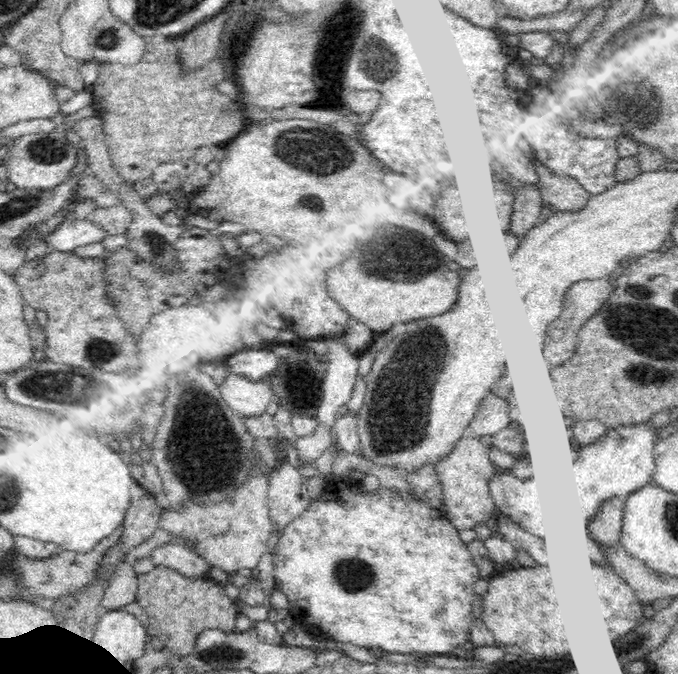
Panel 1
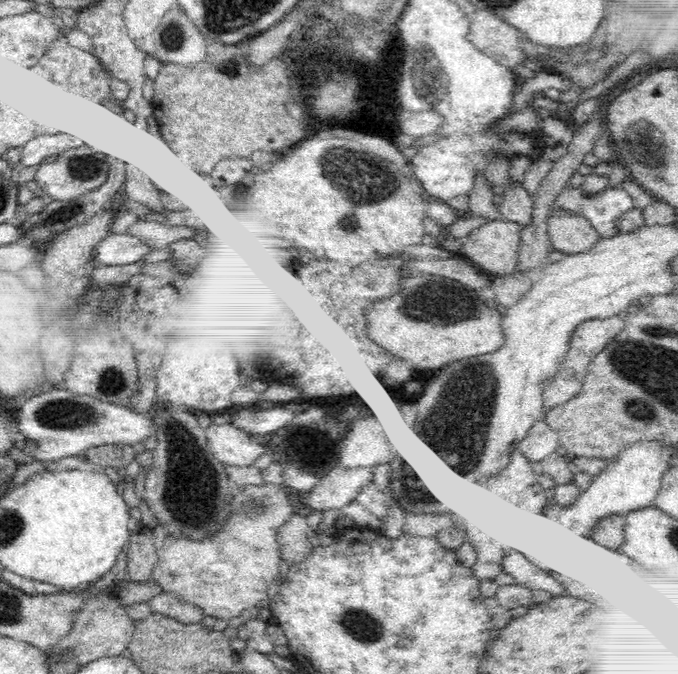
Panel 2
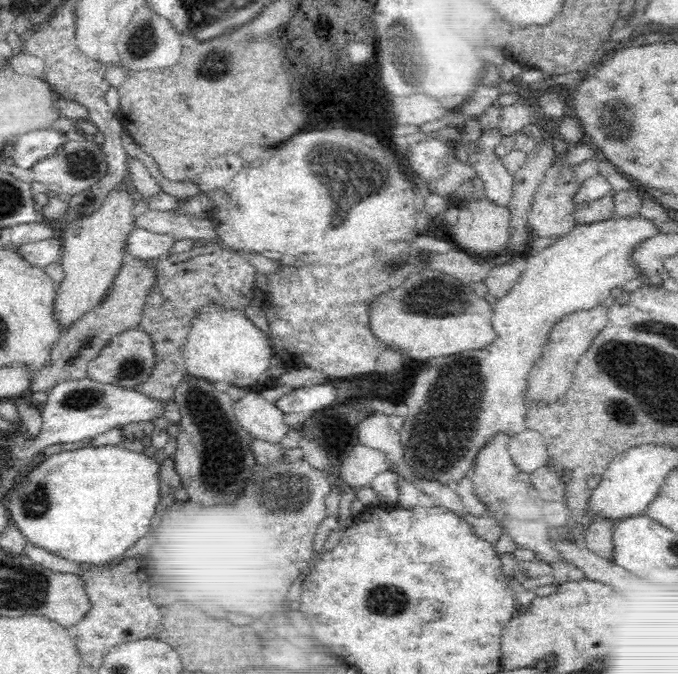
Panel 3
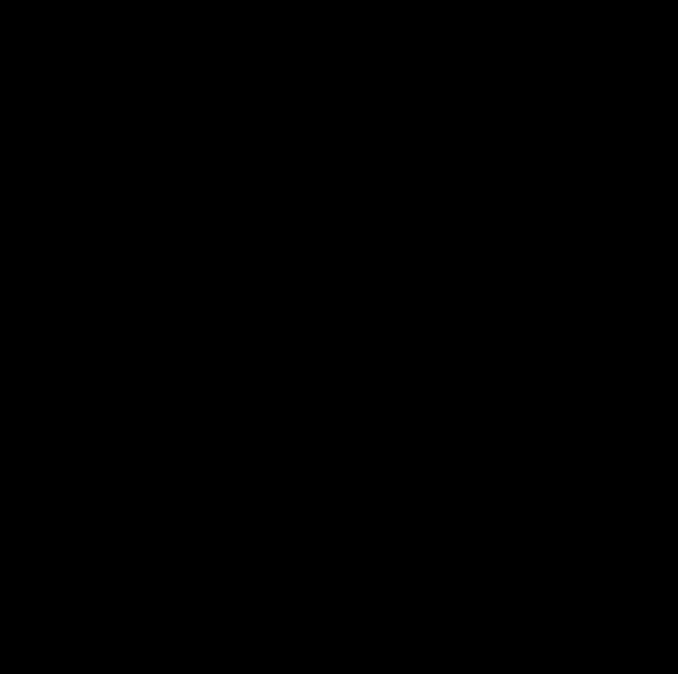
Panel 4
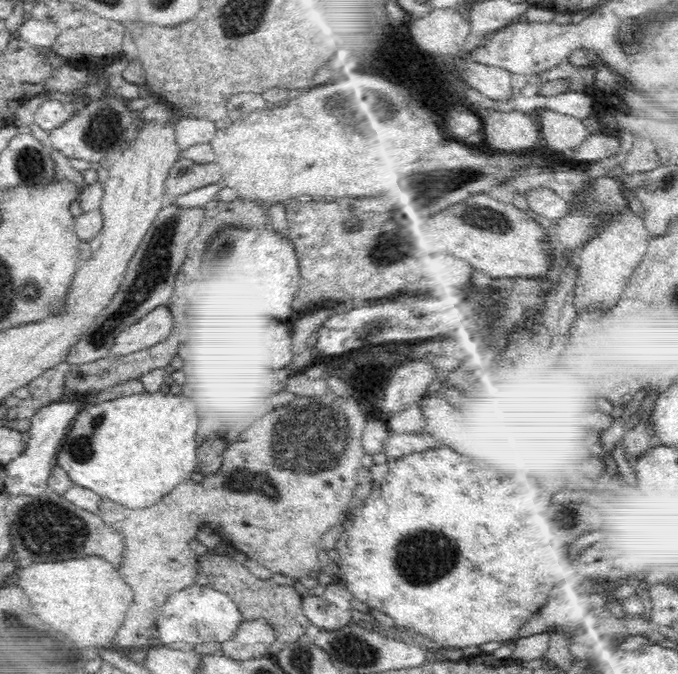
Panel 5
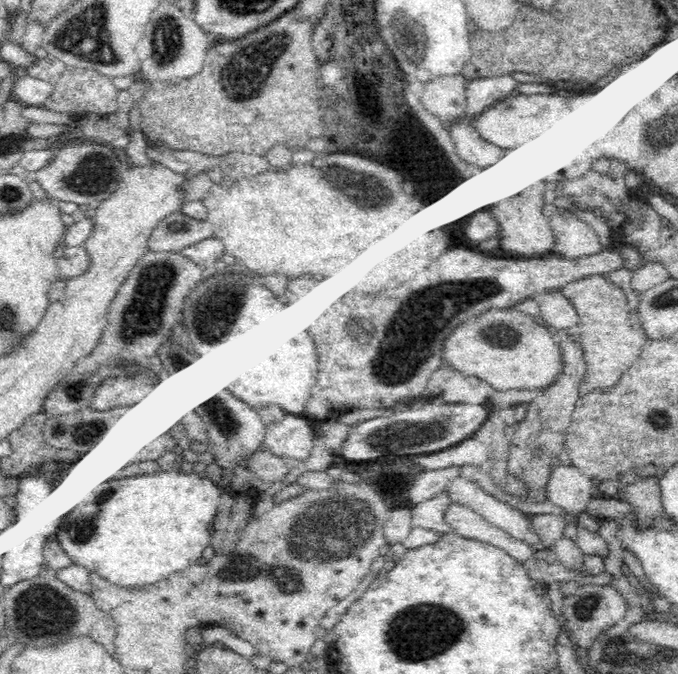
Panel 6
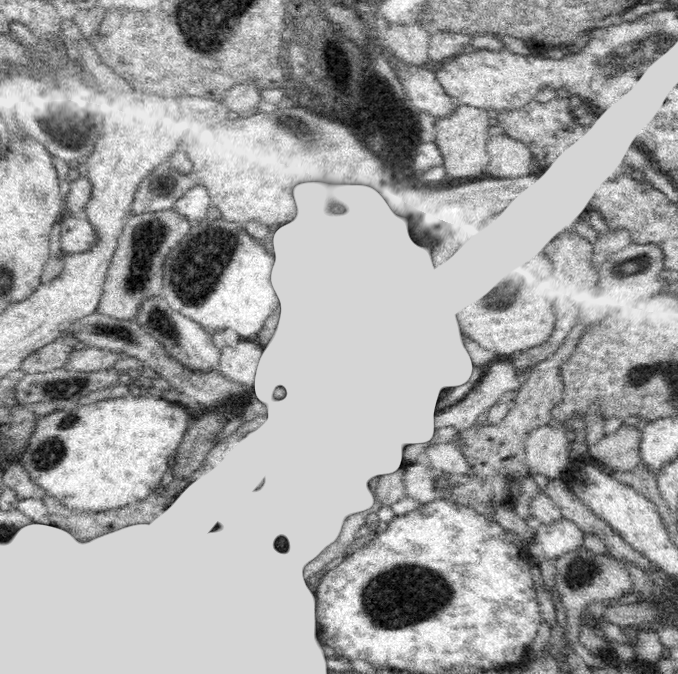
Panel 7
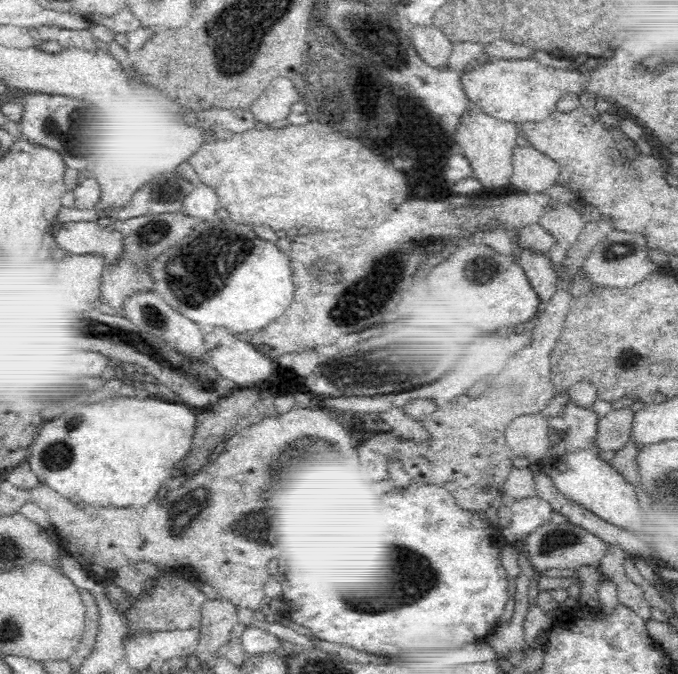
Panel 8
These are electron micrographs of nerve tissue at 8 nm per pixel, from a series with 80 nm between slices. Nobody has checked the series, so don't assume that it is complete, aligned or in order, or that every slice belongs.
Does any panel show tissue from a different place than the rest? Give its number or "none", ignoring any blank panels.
none

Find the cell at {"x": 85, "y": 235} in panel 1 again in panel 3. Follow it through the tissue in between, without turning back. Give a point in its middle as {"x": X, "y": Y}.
{"x": 149, "y": 245}

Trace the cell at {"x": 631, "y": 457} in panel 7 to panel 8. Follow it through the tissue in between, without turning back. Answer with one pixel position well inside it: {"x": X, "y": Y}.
{"x": 615, "y": 428}

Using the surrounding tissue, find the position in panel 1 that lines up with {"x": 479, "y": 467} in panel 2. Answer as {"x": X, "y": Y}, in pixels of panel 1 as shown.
{"x": 426, "y": 435}

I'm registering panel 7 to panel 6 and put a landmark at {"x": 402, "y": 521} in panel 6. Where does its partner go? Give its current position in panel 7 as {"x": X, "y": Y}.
{"x": 387, "y": 490}

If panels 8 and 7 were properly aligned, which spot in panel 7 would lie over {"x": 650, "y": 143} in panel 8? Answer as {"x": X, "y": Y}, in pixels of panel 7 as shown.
{"x": 655, "y": 156}

